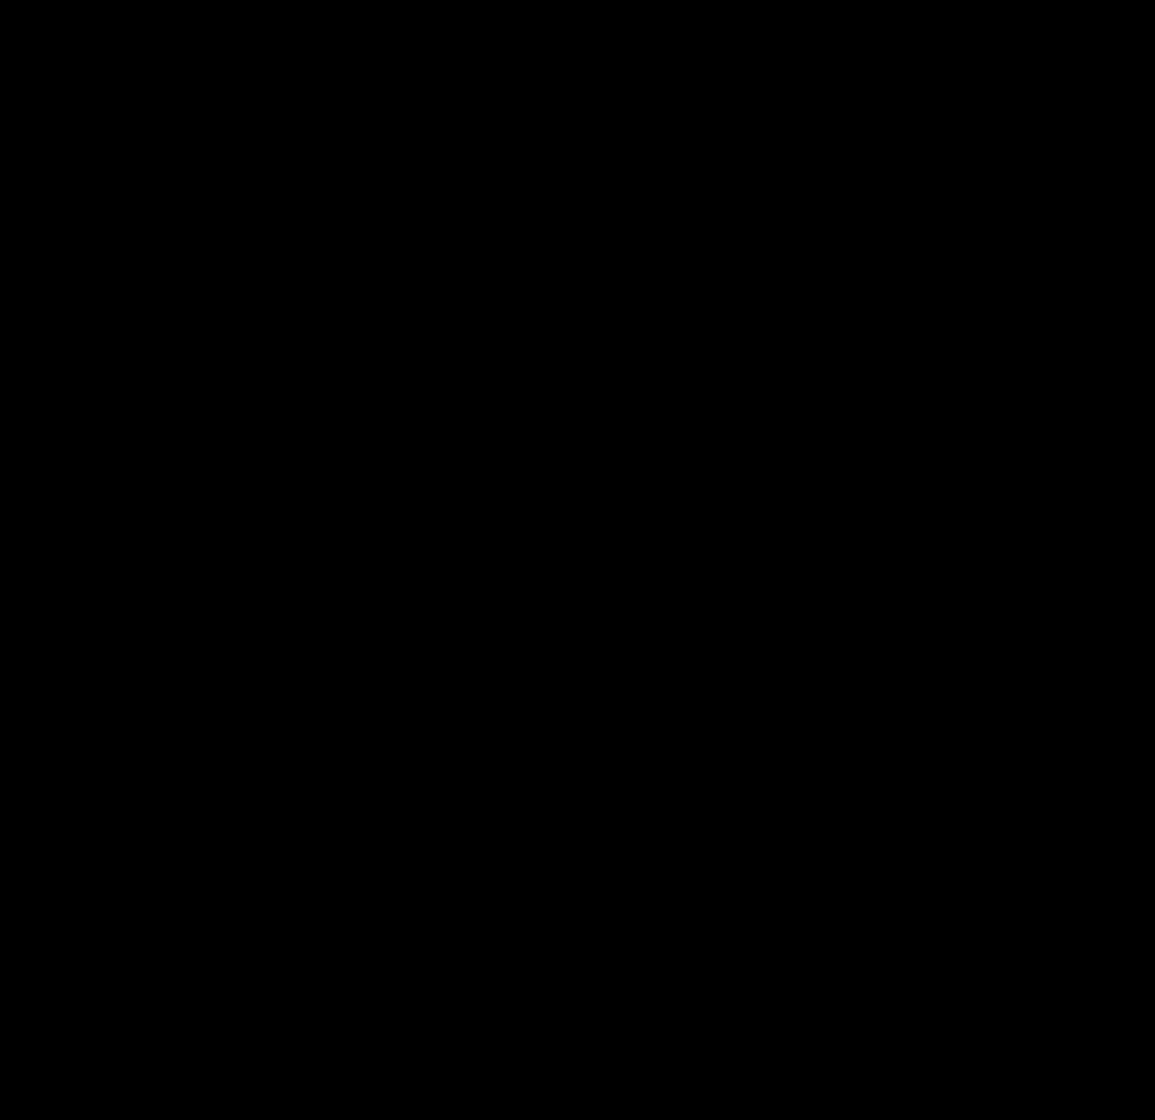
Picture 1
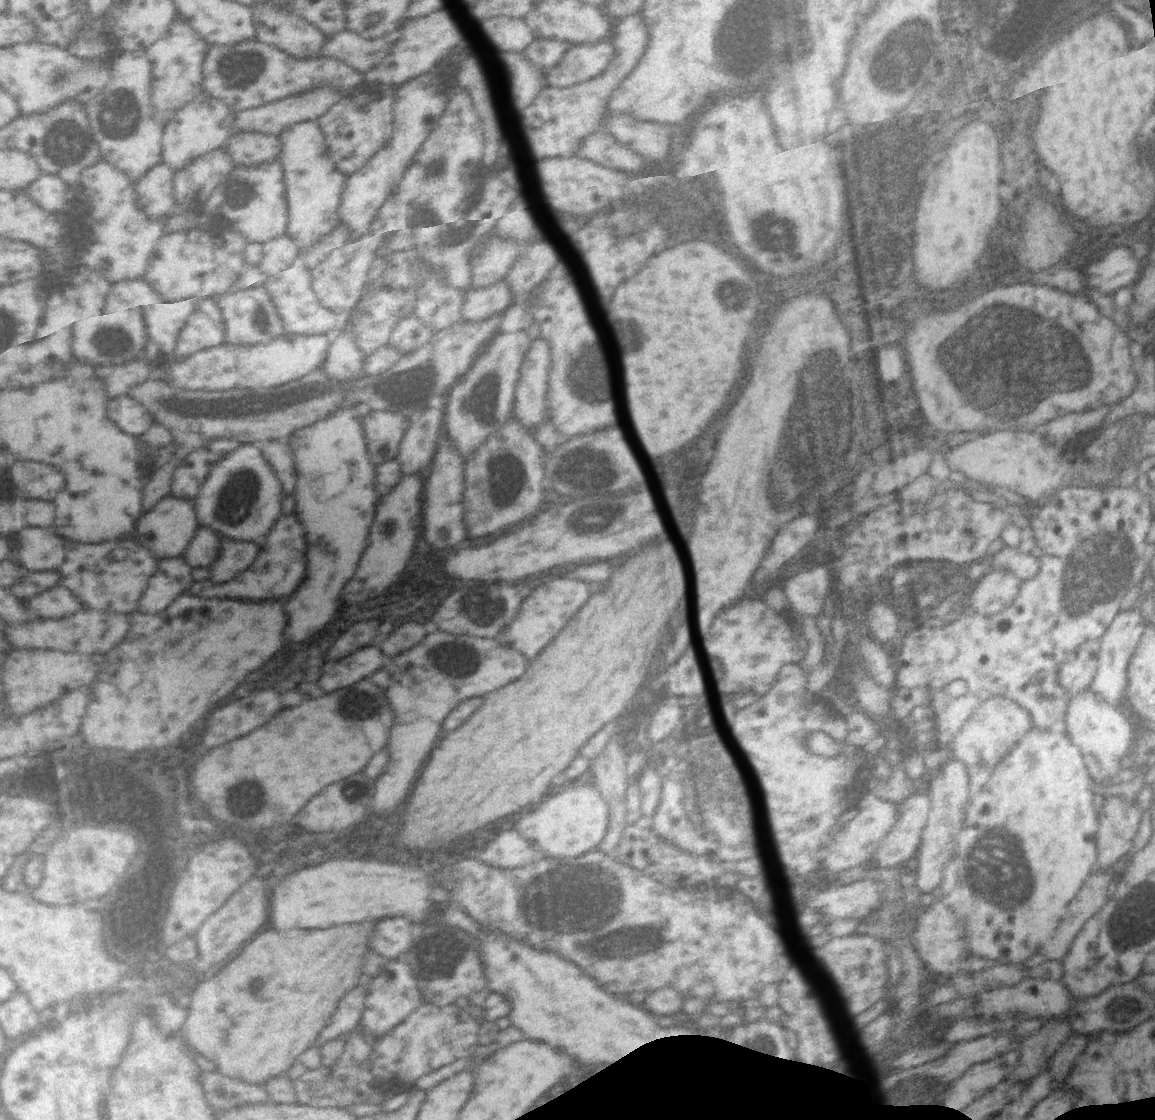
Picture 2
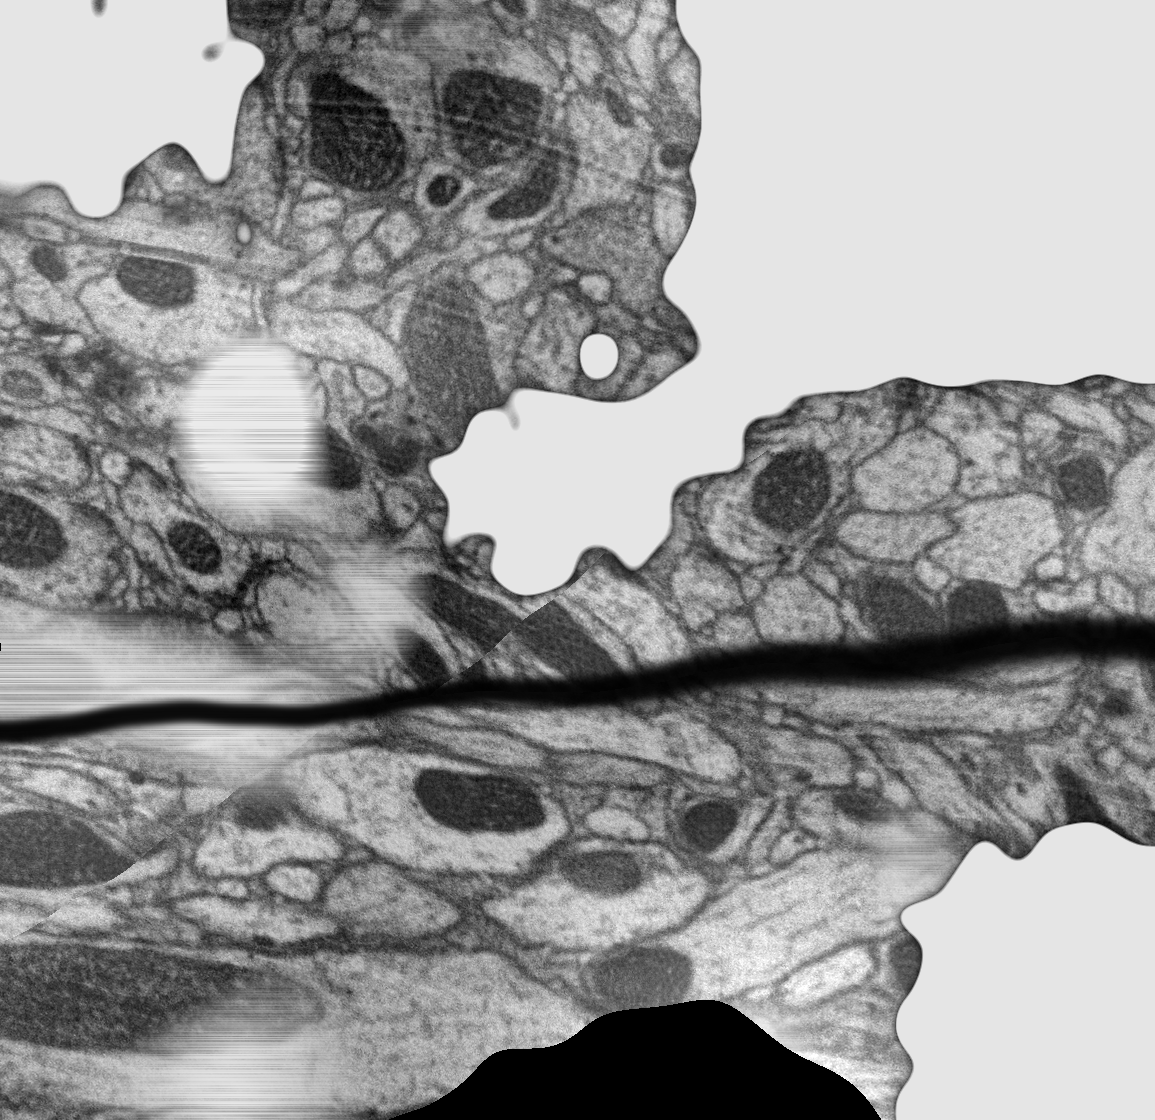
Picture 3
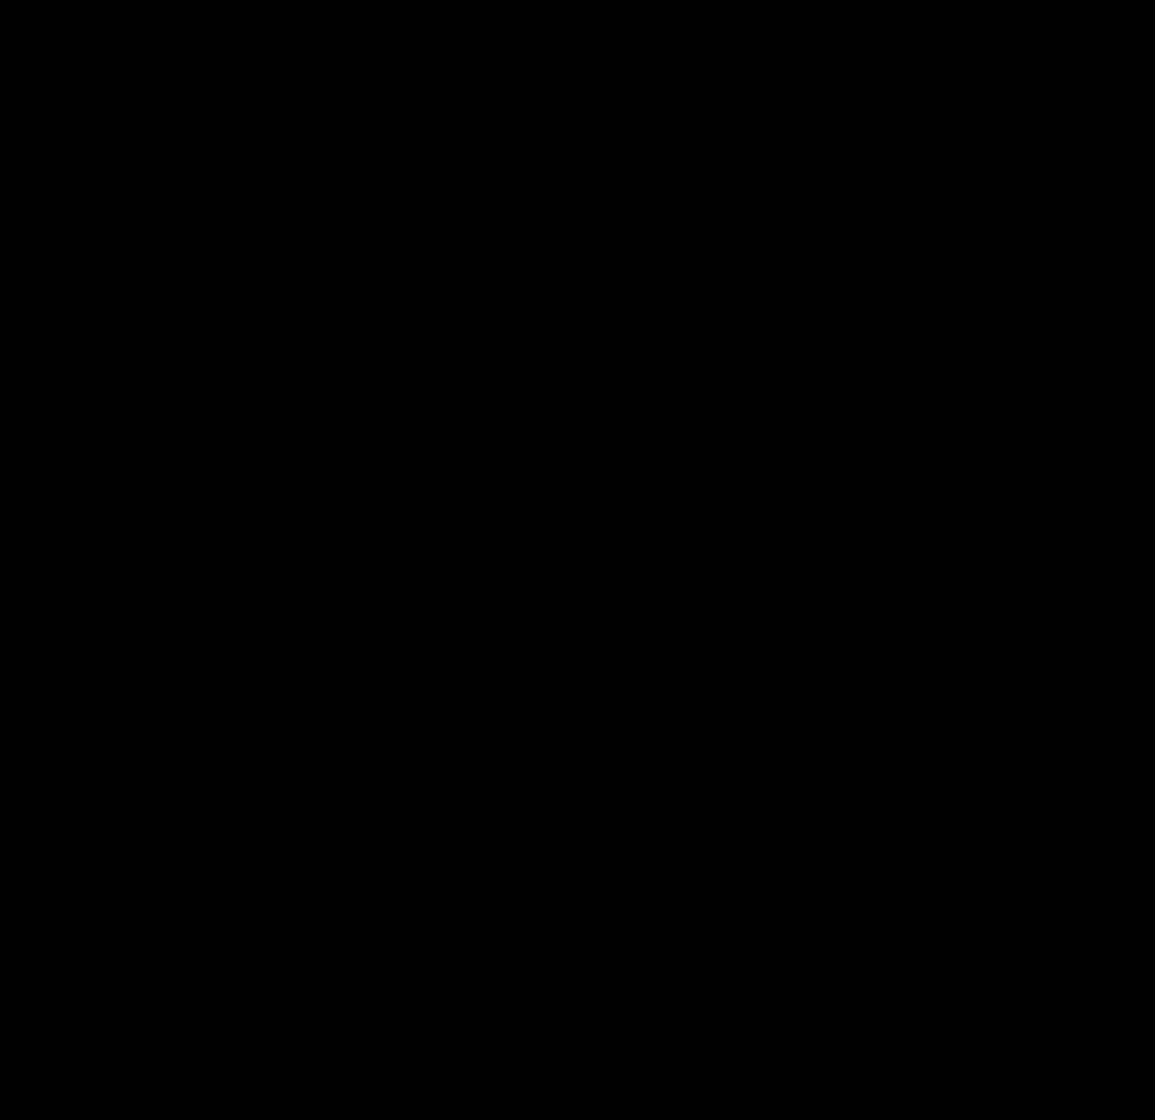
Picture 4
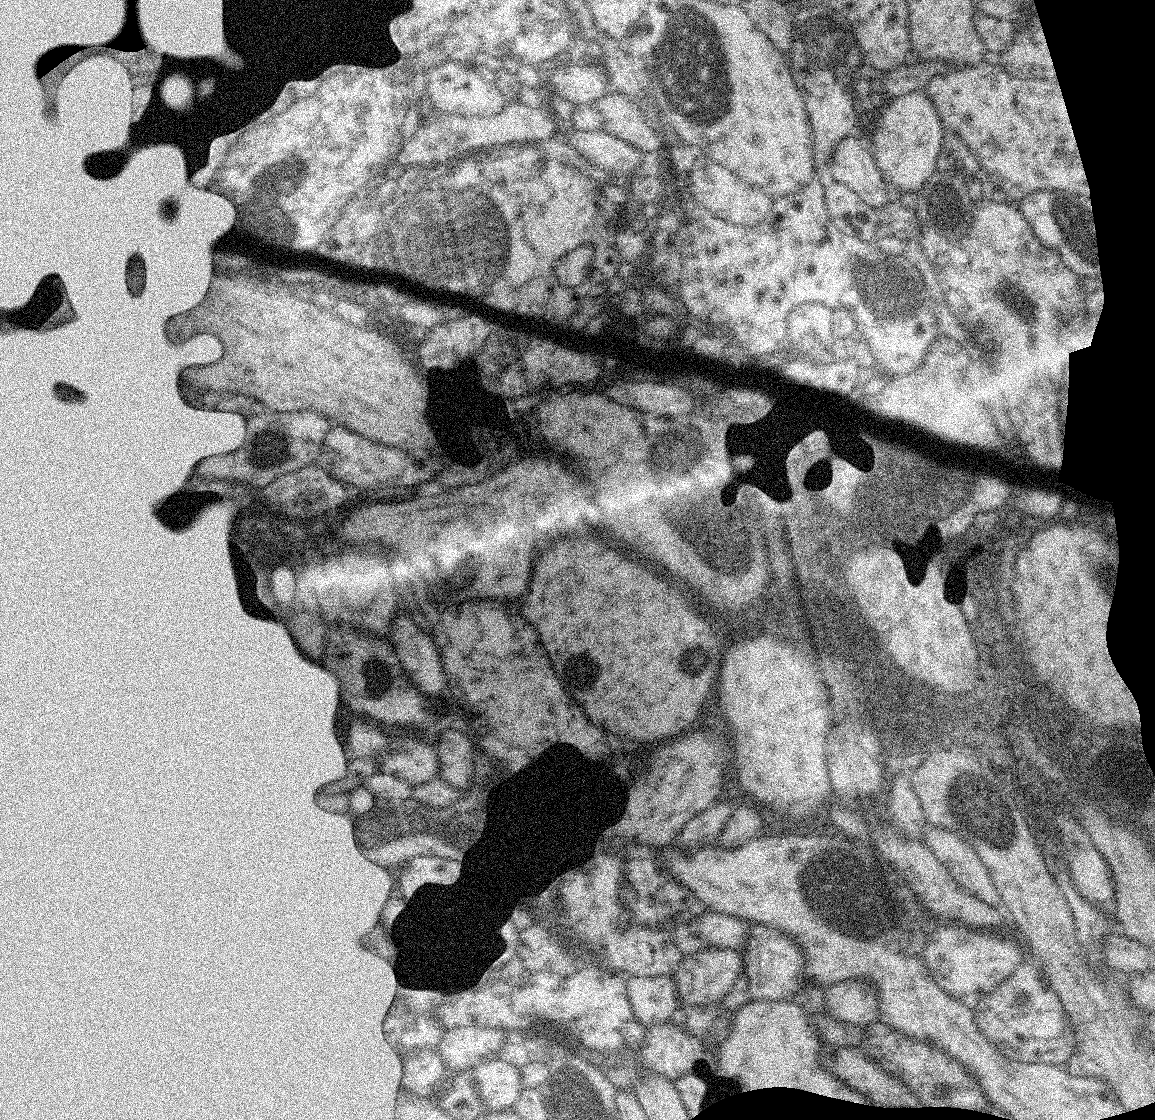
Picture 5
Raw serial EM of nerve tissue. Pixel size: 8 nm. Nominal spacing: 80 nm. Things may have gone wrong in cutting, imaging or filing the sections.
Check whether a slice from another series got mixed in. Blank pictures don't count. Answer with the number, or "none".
3

